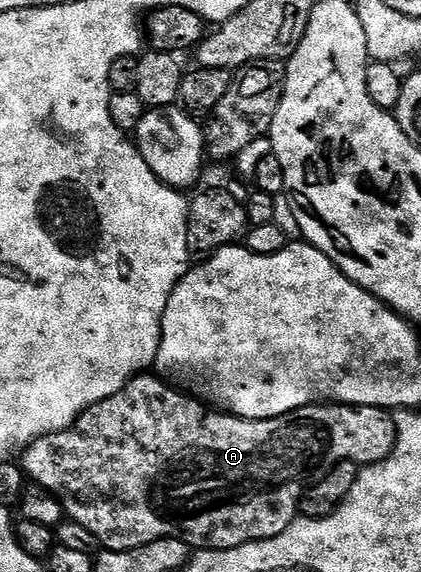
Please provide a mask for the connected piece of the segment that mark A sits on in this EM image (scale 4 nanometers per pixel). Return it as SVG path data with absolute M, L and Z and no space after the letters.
M143 372L133 378L127 386L120 388L116 396L108 396L108 400L100 400L100 404L85 410L67 430L38 438L27 446L21 451L20 465L31 483L44 487L62 503L65 517L69 521L71 518L76 525L83 526L92 537L97 538L102 550L131 550L144 544L152 544L152 540L161 538L181 538L195 551L227 550L240 548L240 544L280 536L280 532L284 532L284 528L288 528L295 518L299 517L302 497L312 483L319 482L325 474L336 469L342 462L354 462L361 468L384 460L390 455L396 443L398 443L398 428L395 419L390 417L387 411L375 406L315 404L294 410L279 418L265 418L253 422L247 418L235 418L233 414L225 412L211 412L199 399L167 384L153 373Z

